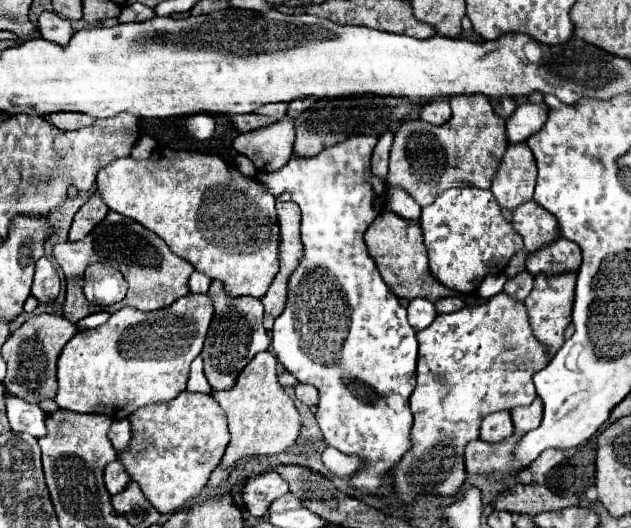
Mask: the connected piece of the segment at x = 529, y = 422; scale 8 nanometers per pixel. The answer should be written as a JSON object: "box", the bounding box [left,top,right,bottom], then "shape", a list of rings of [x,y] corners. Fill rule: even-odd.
{"box":[510,397,542,433],"shape":[[[536,397],[536,401],[528,407],[512,409],[510,415],[512,415],[512,421],[514,421],[516,433],[528,433],[528,431],[536,429],[542,421],[542,401],[540,401],[540,397]]]}

